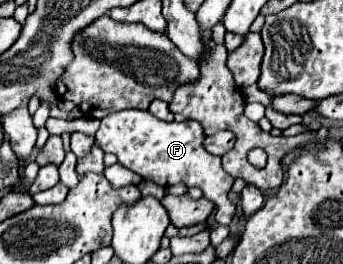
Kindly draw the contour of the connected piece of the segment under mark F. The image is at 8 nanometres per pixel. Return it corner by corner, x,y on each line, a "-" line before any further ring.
139,109
109,113
107,117
101,119
101,127
95,133
95,141
105,153
117,155
117,163
141,175
143,179
149,179
161,187
169,187
175,183
199,187
203,195
215,203
217,223
231,225
235,217
235,205
227,199
227,193
231,191
235,179
221,167
221,157
209,155
201,147
203,139
205,135
197,121
165,123
153,117
149,111

